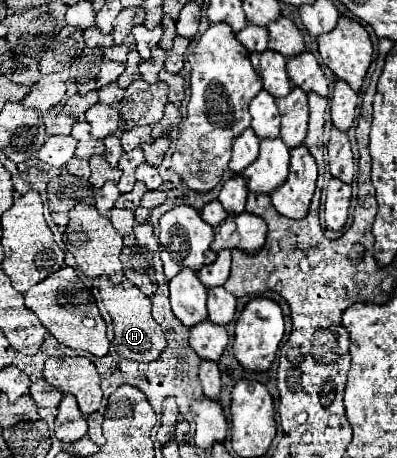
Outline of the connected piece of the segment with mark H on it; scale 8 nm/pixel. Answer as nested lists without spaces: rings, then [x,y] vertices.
[[[106,276],[100,278],[100,296],[102,296],[104,308],[108,310],[114,322],[114,342],[112,344],[118,356],[136,360],[136,362],[156,360],[162,354],[162,350],[166,348],[166,338],[150,314],[150,298],[140,288],[136,288],[130,280],[112,284],[112,280]]]

